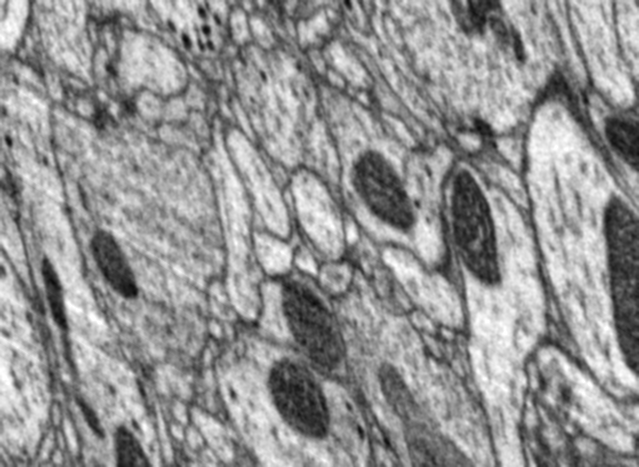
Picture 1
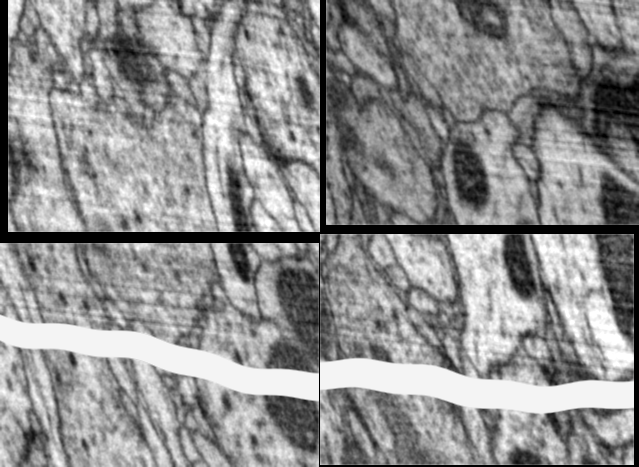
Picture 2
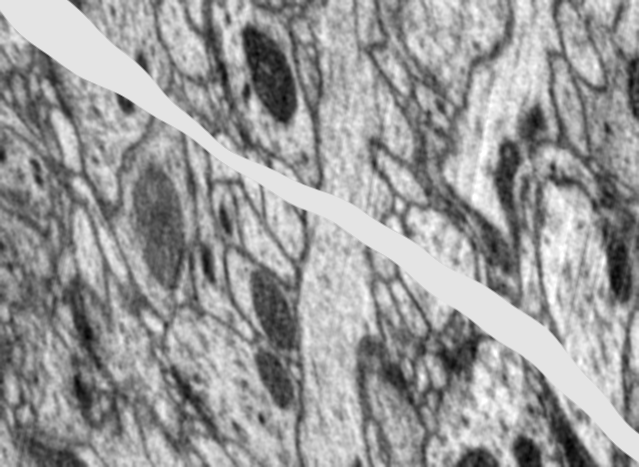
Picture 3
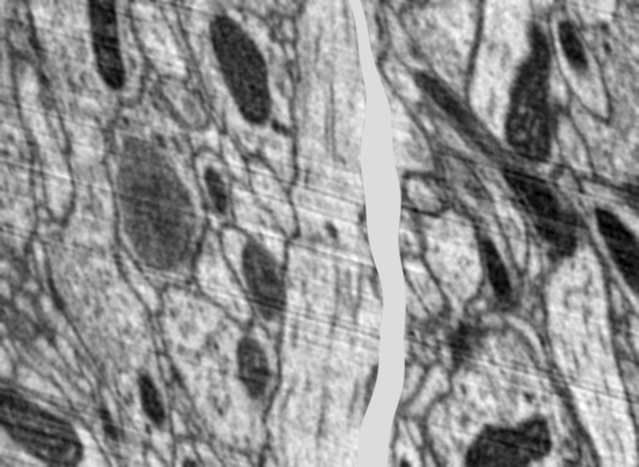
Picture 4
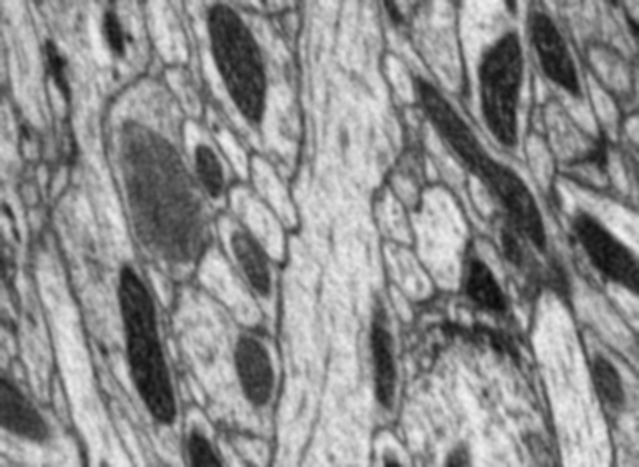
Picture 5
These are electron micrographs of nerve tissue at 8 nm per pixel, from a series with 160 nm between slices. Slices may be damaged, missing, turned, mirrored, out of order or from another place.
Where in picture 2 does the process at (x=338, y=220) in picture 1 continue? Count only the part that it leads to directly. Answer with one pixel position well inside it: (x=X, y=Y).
(x=311, y=190)

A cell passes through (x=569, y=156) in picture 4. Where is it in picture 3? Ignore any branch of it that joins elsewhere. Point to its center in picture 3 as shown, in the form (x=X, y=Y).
(x=568, y=97)

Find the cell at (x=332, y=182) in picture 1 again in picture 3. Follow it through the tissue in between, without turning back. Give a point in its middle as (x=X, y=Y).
(x=255, y=50)

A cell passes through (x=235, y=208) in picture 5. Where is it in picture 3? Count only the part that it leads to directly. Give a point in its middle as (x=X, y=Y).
(x=258, y=241)

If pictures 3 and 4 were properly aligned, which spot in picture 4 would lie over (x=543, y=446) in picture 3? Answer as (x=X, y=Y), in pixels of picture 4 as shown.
(x=568, y=435)

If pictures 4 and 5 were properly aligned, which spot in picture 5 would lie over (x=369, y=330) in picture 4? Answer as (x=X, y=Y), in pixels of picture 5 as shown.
(x=380, y=330)

